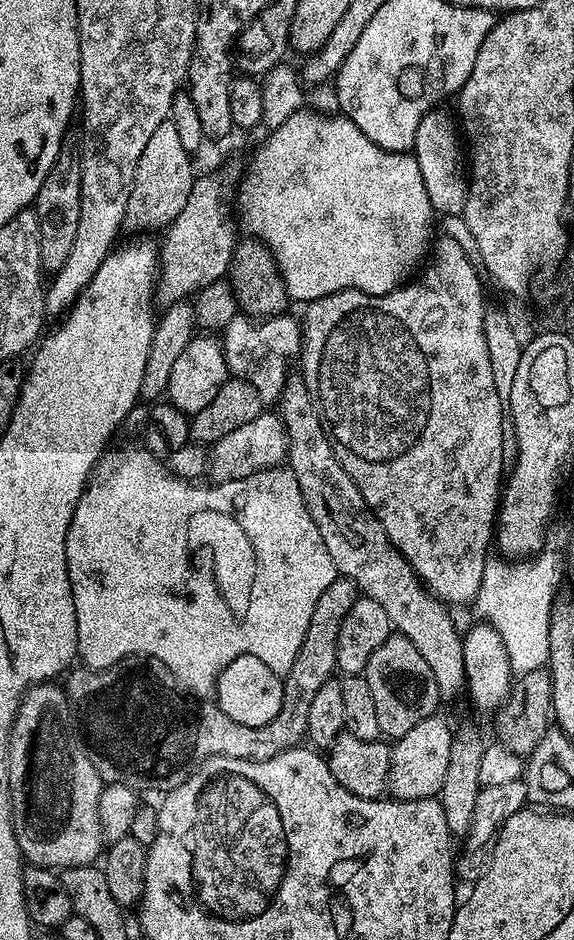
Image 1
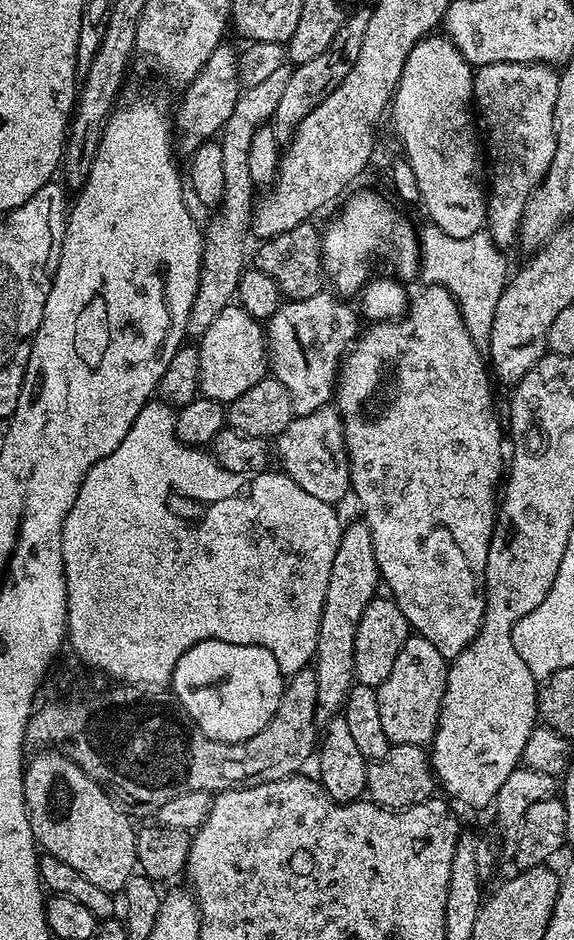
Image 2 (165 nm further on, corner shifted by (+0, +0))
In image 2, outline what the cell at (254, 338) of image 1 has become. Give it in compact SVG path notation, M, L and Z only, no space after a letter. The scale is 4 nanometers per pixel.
M327 291L309 300L288 300L266 321L266 347L271 375L292 396L292 407L299 415L309 416L333 399L334 385L340 374L340 361L351 349L357 335L357 309L339 304Z

